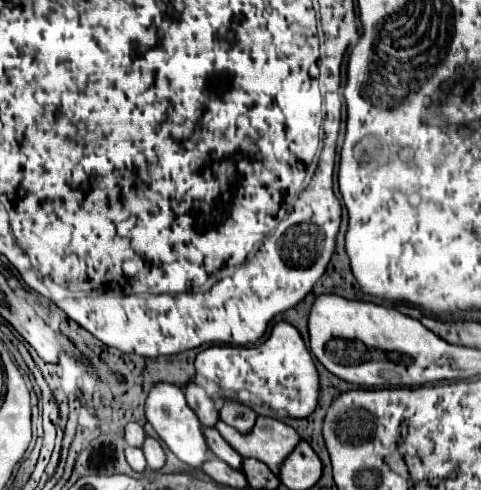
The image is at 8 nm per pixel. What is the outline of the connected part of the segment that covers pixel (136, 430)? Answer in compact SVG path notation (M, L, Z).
M129 423L125 427L125 441L131 445L131 447L141 447L143 441L145 441L145 431L141 425L137 423Z

